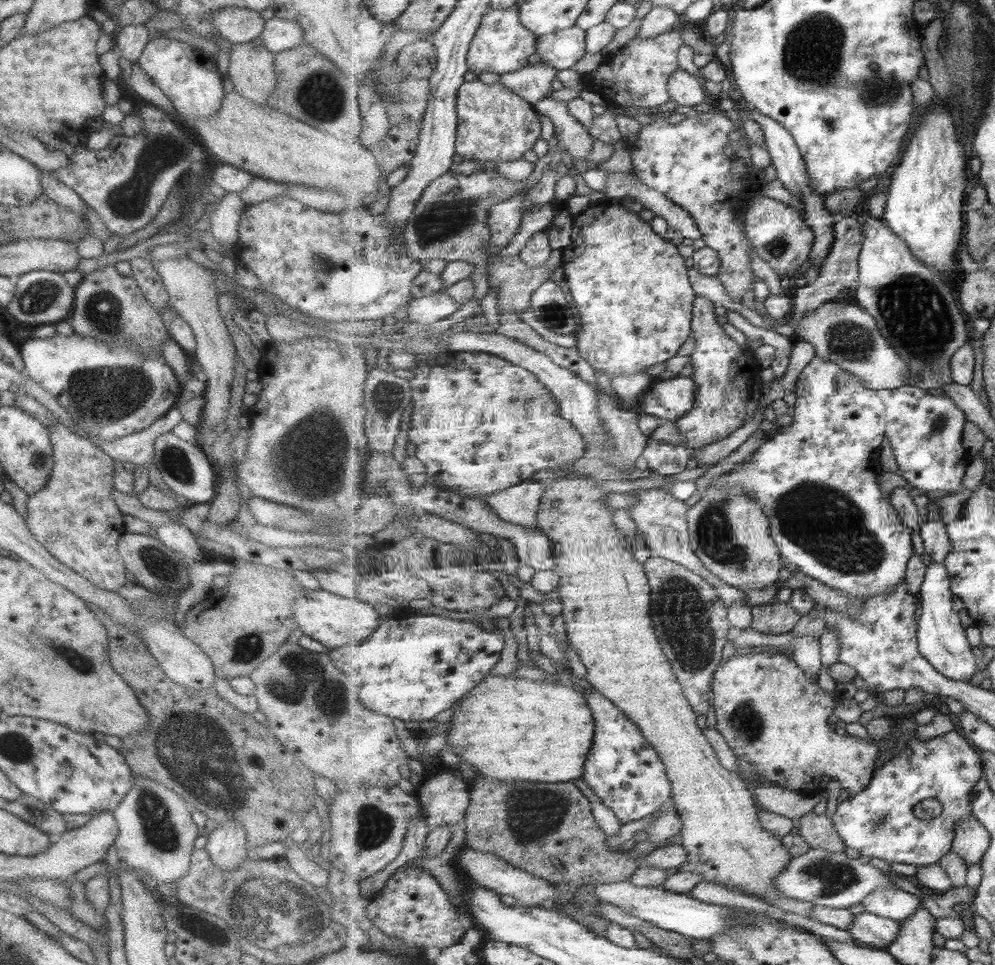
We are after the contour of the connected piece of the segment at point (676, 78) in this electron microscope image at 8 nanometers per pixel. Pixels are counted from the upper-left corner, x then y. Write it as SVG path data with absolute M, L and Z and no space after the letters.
M677 69L670 80L671 100L681 106L697 106L712 101L703 86L702 78Z

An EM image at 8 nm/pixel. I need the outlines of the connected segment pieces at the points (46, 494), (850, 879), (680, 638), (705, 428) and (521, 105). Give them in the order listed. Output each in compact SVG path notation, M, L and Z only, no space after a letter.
M53 417L46 428L53 448L53 468L46 484L26 501L27 530L61 564L65 564L96 587L117 592L121 585L126 584L126 568L118 553L118 540L125 528L121 520L122 513L111 498L113 460L99 446L69 430L57 417Z
M810 848L805 854L793 857L787 863L789 866L785 866L783 872L775 878L775 887L787 897L814 905L848 909L853 904L862 902L875 888L892 884L889 875L879 868L874 868L869 863L863 864L845 853L839 854L825 848Z
M654 554L644 567L653 597L651 619L654 620L663 650L671 660L683 693L686 694L695 713L707 713L713 703L709 700L712 682L722 664L723 648L730 639L729 630L732 624L726 602L701 574L675 561Z
M697 296L694 304L694 316L693 316L693 340L696 342L696 347L690 356L688 362L693 369L691 377L697 383L697 398L695 398L695 406L683 416L683 418L677 420L679 425L679 431L687 437L689 441L689 448L701 448L701 445L707 446L707 444L716 443L728 437L731 433L735 432L739 427L743 426L749 408L747 408L747 386L751 380L755 380L757 376L760 376L763 366L757 362L757 358L751 350L747 350L731 336L727 336L723 331L723 328L717 322L717 314L715 314L715 304L708 298Z
M478 78L465 81L459 88L457 104L459 130L456 152L465 160L480 162L478 168L523 159L541 136L541 124L534 105L500 81L490 84Z

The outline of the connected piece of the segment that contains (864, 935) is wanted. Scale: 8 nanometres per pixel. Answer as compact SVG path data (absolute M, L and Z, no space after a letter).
M864 910L855 914L855 920L848 932L863 946L887 949L899 938L901 923Z

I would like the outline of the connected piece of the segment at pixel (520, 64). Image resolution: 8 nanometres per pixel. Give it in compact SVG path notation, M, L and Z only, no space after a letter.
M517 7L508 10L491 8L482 20L481 26L479 26L471 43L469 54L467 54L467 64L469 70L477 75L485 71L502 75L529 66L527 62L537 50L538 36L522 23Z

